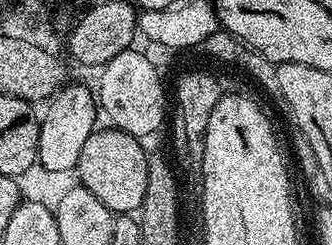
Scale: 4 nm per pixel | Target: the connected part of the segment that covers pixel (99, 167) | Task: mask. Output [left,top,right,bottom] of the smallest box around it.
[75,128,149,215]

